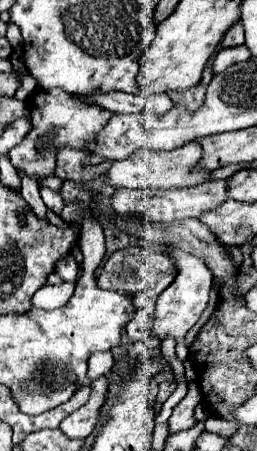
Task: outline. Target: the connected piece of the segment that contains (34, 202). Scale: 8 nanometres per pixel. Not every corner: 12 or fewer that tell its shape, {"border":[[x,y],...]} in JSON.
{"border":[[24,174],[22,196],[30,210],[36,212],[40,220],[48,222],[46,212],[40,210],[40,188],[34,180]]}

